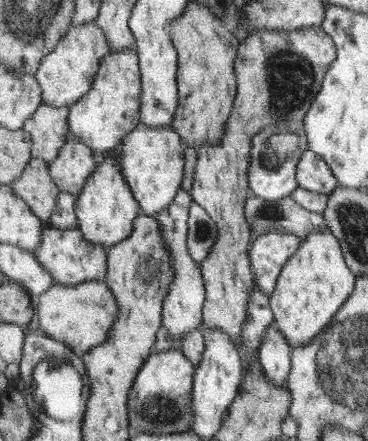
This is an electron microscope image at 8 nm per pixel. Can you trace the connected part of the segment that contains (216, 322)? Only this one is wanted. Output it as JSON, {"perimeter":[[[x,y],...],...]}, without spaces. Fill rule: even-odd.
{"perimeter":[[[322,25],[253,32],[240,43],[234,63],[238,96],[223,143],[221,146],[205,146],[198,151],[192,196],[219,228],[217,245],[213,245],[207,259],[200,263],[206,284],[201,330],[208,332],[214,328],[226,332],[238,347],[242,346],[242,327],[247,321],[250,290],[255,284],[255,272],[249,258],[253,236],[246,219],[246,201],[251,195],[248,173],[253,138],[269,125],[283,127],[291,122],[304,121],[337,57],[338,47],[334,38]]]}

